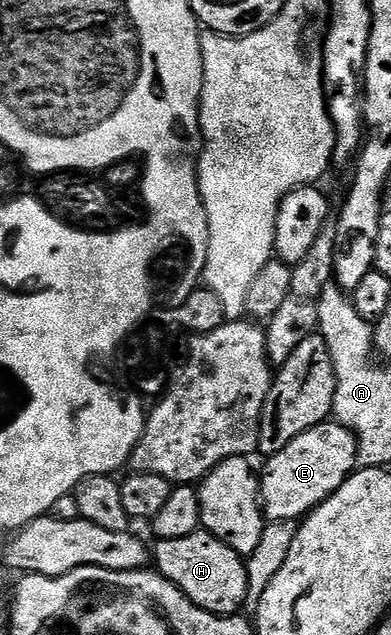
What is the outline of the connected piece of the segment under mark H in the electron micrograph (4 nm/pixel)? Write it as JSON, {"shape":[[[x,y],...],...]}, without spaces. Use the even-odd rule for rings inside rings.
{"shape":[[[197,531],[182,539],[156,541],[154,565],[161,577],[171,585],[177,585],[198,608],[218,617],[227,617],[241,612],[248,597],[248,569],[245,558],[238,555],[222,539],[210,532]]]}

